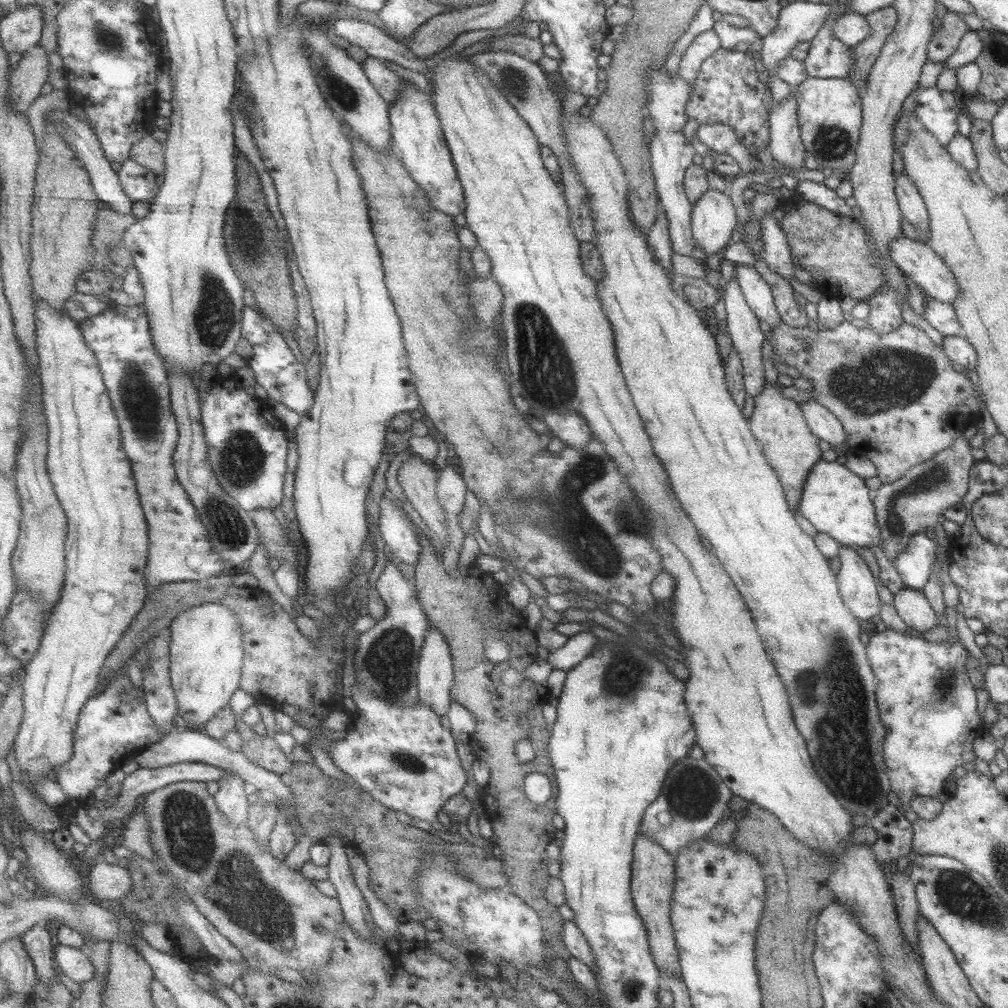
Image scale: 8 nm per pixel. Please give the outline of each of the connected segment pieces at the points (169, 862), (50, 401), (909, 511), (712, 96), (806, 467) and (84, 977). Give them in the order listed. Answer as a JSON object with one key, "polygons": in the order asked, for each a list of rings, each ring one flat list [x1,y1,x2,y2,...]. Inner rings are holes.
{"polygons":[[[183,781,168,784,144,796,142,804,144,812,146,812,148,821,150,822,150,843,160,857,161,862,174,874,175,879,178,881,178,884,180,884,180,888,190,896,190,899,213,923,213,926,215,926,221,934,225,935,231,943,235,944,237,949,241,950,252,971,257,971,257,973,269,972,271,975,275,975,279,969,283,969,284,971,294,969,297,972,309,970,317,974,331,963,333,951,335,951,335,940,337,940,340,928,344,926,344,922,346,922,344,908,338,897,326,896,313,884,313,879,307,878,301,871,297,872,290,868,286,860,284,860,284,862,277,860,270,849,270,845,269,847,260,846,260,844,256,842,253,831,248,824,241,828,231,824,231,821,219,810,215,794,211,794,211,792,207,790,207,782]],[[35,300,35,302,38,320,37,342,41,357,40,374,42,376,42,385,44,386,46,418,50,428,48,470,56,494,60,499,61,505,64,507,65,513,68,514,70,528,66,546,66,562,68,563,68,569,66,572,65,586,62,590,63,594,61,594,61,602,55,606,55,612,50,616,50,619,45,626,46,631,42,638,39,652,33,657,33,660,29,661,25,666,26,679,24,682,24,703,26,711,21,730,16,738,14,753,19,768,27,772,27,775,30,776,29,779,32,781,35,781,36,778,45,778,45,776,49,774,49,770,53,773,56,766,62,765,72,758,73,753,75,752,75,731,77,730,79,717,81,716,87,701,97,695,97,690,99,686,101,686,100,674,103,666,105,666,105,658,107,658,107,656,113,652,113,649,116,648,116,644,124,637,125,631,133,624,133,620,135,620,135,617,144,609,146,601,148,600,150,591,146,584,146,572,151,544,148,518,144,512,144,506,141,504,140,494,137,488,137,480,135,478,135,473,133,472,133,462,129,460,128,452,125,450,122,428,120,427,116,410,112,405,112,398,110,397,108,388,105,386,105,380,103,380,103,373,98,358,93,352,93,349,88,345,79,321,77,322,73,320,73,318,70,318,65,310,55,310,54,308,44,306,40,300]],[[960,434,947,448,933,454,933,458,911,466,898,480,882,483,871,495,882,552,889,562,905,550,915,534,933,530,941,514,962,501,968,490,969,472,974,462,967,441]],[[719,48,705,58,685,103,687,121,693,119,699,125,725,124,731,127,738,141,750,152,757,155,769,142,769,111,763,107,766,86,757,79,753,58,737,50]],[[765,384,763,390,755,396,754,407,748,418,749,428,767,464,777,475,790,510,798,509,803,484,813,464,821,459,818,439,807,428,799,405,794,400,783,398,778,384]],[[59,944,54,951,57,967,75,983,83,984,96,978,96,968,84,948]]]}

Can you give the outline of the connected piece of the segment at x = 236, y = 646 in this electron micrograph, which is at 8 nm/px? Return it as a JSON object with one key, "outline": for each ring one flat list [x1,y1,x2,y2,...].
{"outline":[[218,601,201,604,179,614,169,631,170,669,179,716,189,728,203,731,209,719,224,709,240,688,246,653,244,626,236,612]]}

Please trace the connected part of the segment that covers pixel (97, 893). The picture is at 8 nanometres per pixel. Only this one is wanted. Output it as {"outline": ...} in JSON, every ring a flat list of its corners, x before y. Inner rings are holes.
{"outline":[[100,860,90,869,87,887,91,899,99,903,116,903,132,889,133,879,122,864,106,863]]}

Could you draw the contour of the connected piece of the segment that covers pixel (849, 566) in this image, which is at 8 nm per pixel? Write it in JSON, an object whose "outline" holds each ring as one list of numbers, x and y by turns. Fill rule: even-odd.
{"outline":[[841,546,838,557,840,558,840,567,837,569,836,579,839,597,843,605,858,620,869,620,871,616,877,616,880,600,877,594,875,577,867,569,867,564,855,553,854,548,847,546]]}

